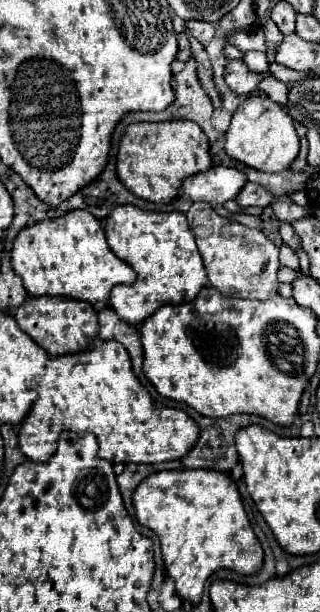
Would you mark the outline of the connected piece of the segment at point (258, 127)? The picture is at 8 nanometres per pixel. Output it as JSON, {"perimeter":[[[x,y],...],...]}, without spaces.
{"perimeter":[[[248,96],[232,114],[232,122],[226,130],[226,154],[260,172],[282,172],[288,170],[300,150],[300,138],[294,130],[294,120],[282,106],[268,100],[266,96]]]}

